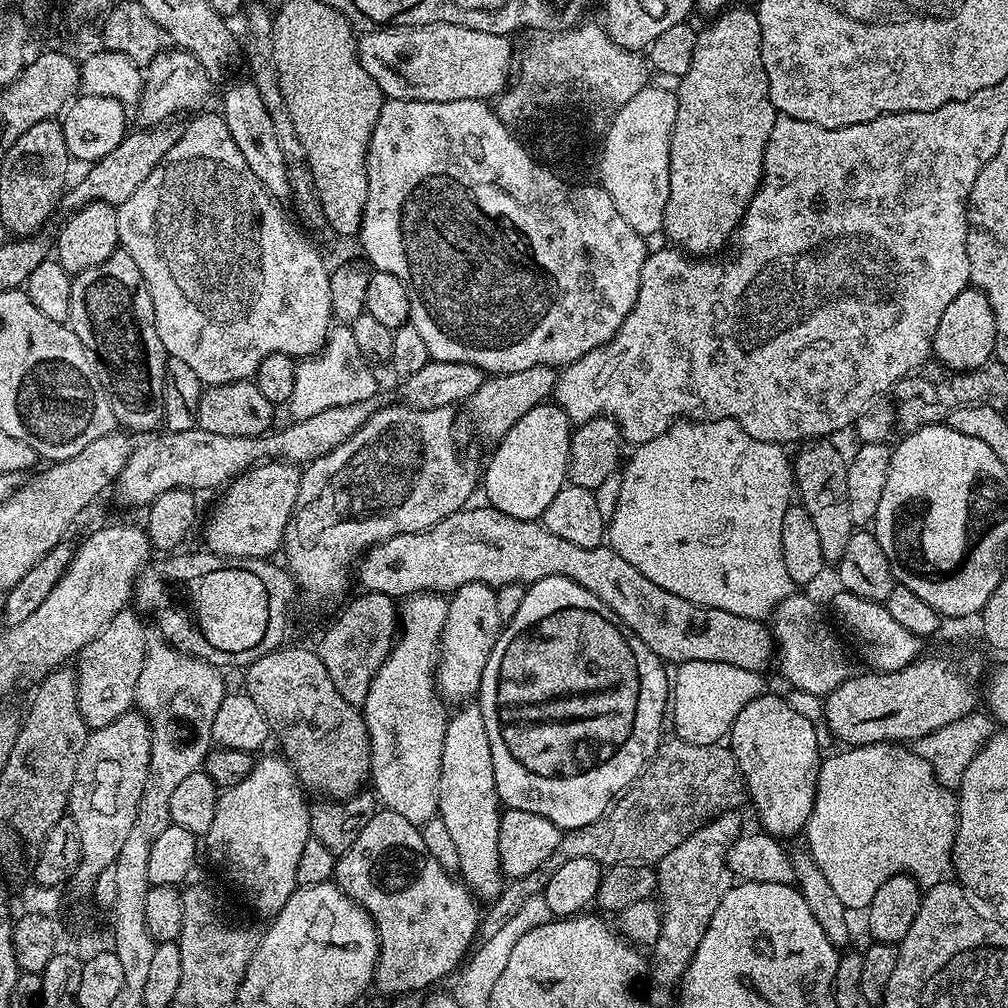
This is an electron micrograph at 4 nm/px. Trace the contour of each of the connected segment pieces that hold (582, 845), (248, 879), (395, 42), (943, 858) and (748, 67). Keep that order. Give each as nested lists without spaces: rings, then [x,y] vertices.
[[[675,738],[670,742],[661,743],[652,759],[644,765],[640,775],[628,788],[620,793],[618,799],[608,809],[607,813],[600,816],[594,822],[586,826],[572,828],[565,831],[560,838],[554,853],[546,862],[542,862],[537,869],[532,870],[526,876],[511,879],[504,887],[503,891],[491,901],[487,907],[486,914],[494,918],[501,914],[499,921],[504,923],[514,918],[518,914],[519,907],[526,899],[541,895],[546,888],[546,883],[550,882],[550,877],[565,862],[570,862],[575,858],[594,858],[602,866],[614,864],[625,864],[626,866],[642,866],[643,864],[655,866],[660,863],[674,846],[678,846],[688,836],[692,835],[701,824],[708,823],[716,816],[721,816],[724,812],[739,809],[740,803],[745,803],[746,789],[744,786],[744,776],[740,772],[740,767],[736,764],[736,759],[731,747],[723,743],[707,744],[706,746],[694,746],[685,740]]]
[[[261,755],[259,757],[261,760],[257,759],[255,763],[253,763],[250,774],[246,774],[246,778],[242,778],[233,788],[225,788],[220,792],[220,801],[214,810],[214,823],[210,825],[206,843],[208,843],[209,858],[244,891],[245,898],[248,899],[262,915],[268,916],[267,918],[272,918],[275,917],[276,913],[282,910],[282,906],[286,906],[286,898],[290,898],[290,894],[294,894],[294,890],[298,887],[296,883],[296,879],[298,878],[298,857],[302,855],[302,849],[305,848],[312,831],[310,830],[310,818],[308,817],[310,804],[309,801],[304,801],[306,792],[301,785],[297,772],[283,755],[263,756],[264,755]]]
[[[401,23],[401,28],[392,28],[396,26],[376,26],[370,32],[363,33],[359,37],[356,53],[360,55],[360,61],[365,70],[378,82],[378,86],[384,91],[385,97],[390,100],[421,100],[422,102],[458,102],[459,100],[482,100],[491,101],[500,95],[510,83],[510,77],[514,72],[514,56],[512,60],[512,40],[506,36],[498,34],[482,34],[482,30],[470,30],[461,24],[412,24]]]
[[[899,743],[890,744],[857,744],[849,747],[847,750],[840,750],[837,756],[832,756],[823,761],[819,772],[816,774],[816,801],[812,807],[812,813],[808,819],[806,837],[808,836],[808,845],[806,851],[808,855],[814,858],[818,870],[830,882],[834,889],[834,895],[844,903],[845,908],[849,910],[867,909],[868,903],[878,894],[878,886],[882,882],[887,882],[889,878],[894,878],[901,874],[913,876],[921,889],[927,890],[938,886],[943,880],[949,879],[953,875],[952,871],[952,847],[956,841],[956,810],[958,807],[958,796],[953,790],[943,788],[934,776],[934,770],[931,769],[930,763],[919,757],[916,752],[909,747],[901,746]]]
[[[733,6],[724,9],[723,12],[715,18],[709,19],[705,24],[708,25],[704,29],[702,27],[699,29],[696,38],[694,62],[690,62],[690,70],[686,70],[686,74],[679,77],[680,88],[675,89],[678,114],[674,114],[674,130],[670,138],[670,199],[666,201],[666,214],[664,215],[664,227],[662,229],[663,235],[668,235],[672,239],[669,241],[675,247],[696,258],[715,257],[733,239],[736,229],[740,226],[740,220],[744,217],[744,211],[748,209],[754,194],[760,188],[760,179],[764,176],[764,147],[770,138],[770,130],[774,130],[774,122],[778,115],[770,98],[766,66],[762,66],[762,50],[760,49],[762,30],[758,26],[755,11],[751,7],[739,8],[739,6]]]

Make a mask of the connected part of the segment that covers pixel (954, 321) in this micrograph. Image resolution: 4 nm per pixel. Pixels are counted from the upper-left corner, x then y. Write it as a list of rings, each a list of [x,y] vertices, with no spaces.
[[[964,288],[950,306],[938,318],[938,330],[934,330],[932,339],[932,356],[943,364],[949,372],[969,372],[981,368],[993,359],[996,350],[996,323],[994,310],[977,288]]]

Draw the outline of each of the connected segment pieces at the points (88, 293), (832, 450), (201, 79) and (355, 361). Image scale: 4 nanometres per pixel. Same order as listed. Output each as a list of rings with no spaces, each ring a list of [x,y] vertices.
[[[118,250],[110,254],[110,258],[106,258],[99,268],[82,270],[72,276],[68,320],[72,333],[82,342],[82,346],[86,346],[96,362],[96,372],[112,398],[112,409],[117,421],[132,434],[155,433],[164,422],[164,379],[169,355],[164,351],[162,338],[158,338],[150,290],[142,278],[142,270],[138,270],[138,265],[128,252]]]
[[[828,438],[803,441],[795,449],[796,456],[794,452],[794,459],[790,464],[799,503],[804,505],[814,522],[818,539],[822,541],[822,558],[828,566],[839,565],[842,554],[846,554],[846,542],[850,542],[854,531],[846,486],[848,460],[831,444],[832,442]]]
[[[179,46],[173,47],[171,50],[159,52],[155,58],[146,65],[144,72],[144,94],[140,98],[138,111],[145,125],[162,124],[176,118],[179,112],[188,112],[191,108],[194,110],[203,109],[204,103],[208,100],[208,95],[212,92],[212,80],[207,68],[203,62],[195,56],[193,52],[189,52]]]
[[[347,323],[339,324],[329,331],[328,341],[316,355],[301,359],[296,365],[294,394],[290,394],[286,405],[293,421],[314,418],[314,414],[322,414],[322,410],[362,402],[377,395],[376,376],[361,357],[358,342],[354,342],[354,330]]]

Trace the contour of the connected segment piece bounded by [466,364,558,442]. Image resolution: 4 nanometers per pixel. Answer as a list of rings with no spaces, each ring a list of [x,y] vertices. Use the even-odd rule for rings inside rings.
[[[551,364],[489,375],[479,390],[466,401],[466,407],[472,411],[477,434],[491,442],[499,442],[510,430],[510,426],[514,426],[514,422],[526,414],[526,410],[534,410],[534,406],[545,403],[555,393],[557,375],[557,369]]]

